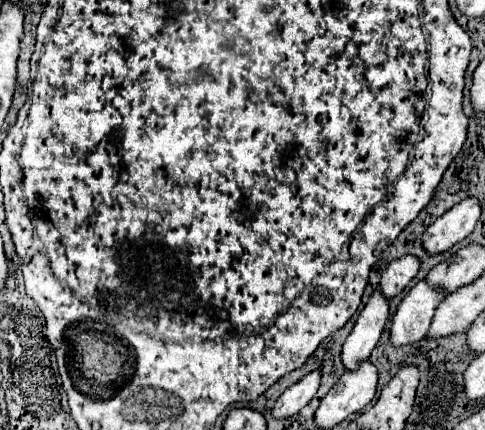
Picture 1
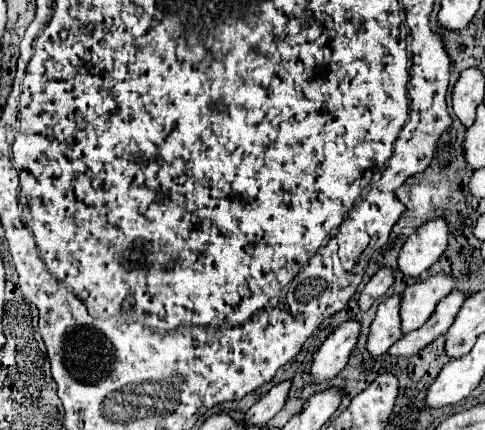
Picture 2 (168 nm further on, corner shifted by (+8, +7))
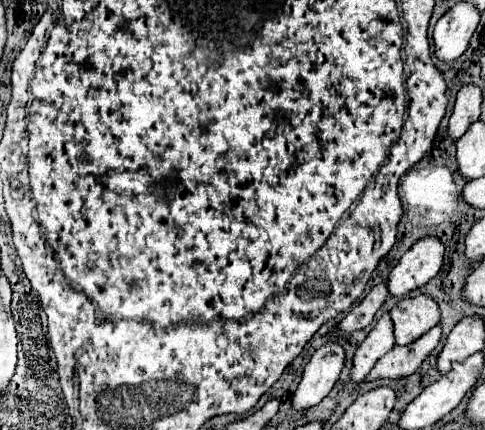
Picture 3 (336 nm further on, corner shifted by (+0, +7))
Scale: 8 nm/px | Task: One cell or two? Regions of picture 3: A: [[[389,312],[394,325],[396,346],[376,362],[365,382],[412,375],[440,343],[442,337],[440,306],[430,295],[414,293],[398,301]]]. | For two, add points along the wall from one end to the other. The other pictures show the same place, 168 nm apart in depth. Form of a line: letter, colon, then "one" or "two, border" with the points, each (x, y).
A: two, border (439, 324), (432, 326), (409, 344), (396, 345)

